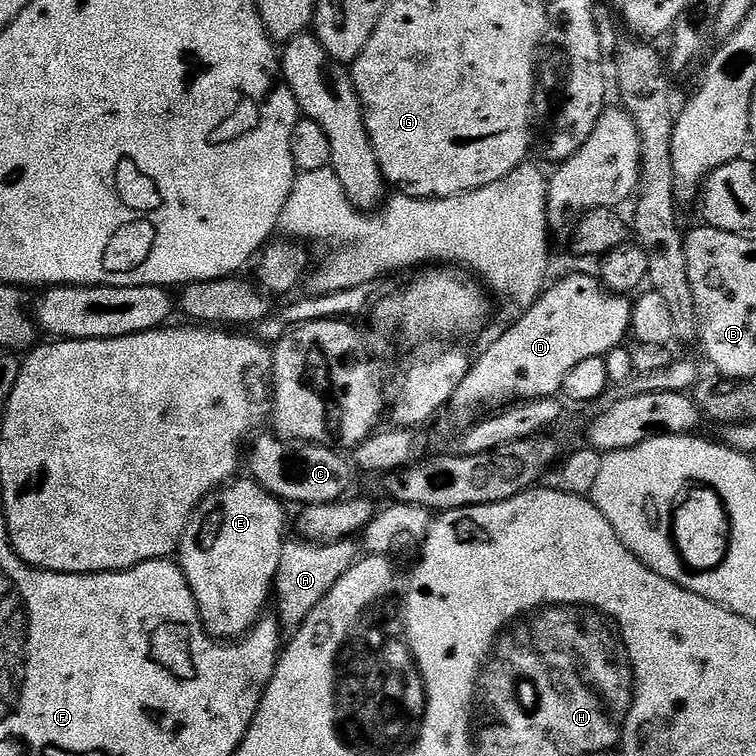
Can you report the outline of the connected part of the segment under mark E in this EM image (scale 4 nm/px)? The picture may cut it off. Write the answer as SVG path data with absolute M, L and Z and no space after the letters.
M251 478L233 479L231 482L224 485L223 488L216 489L215 492L209 494L193 512L192 517L188 519L188 524L184 528L184 533L180 535L180 546L178 549L178 563L180 568L184 571L186 582L190 586L190 590L196 599L196 605L200 611L200 621L204 624L204 629L208 631L209 636L215 638L220 642L232 642L237 638L243 638L255 628L256 624L265 615L264 607L269 607L270 597L274 592L274 581L278 574L278 562L282 558L282 546L286 539L284 533L284 508L285 505L277 500L275 496L266 491L262 485L256 483Z

